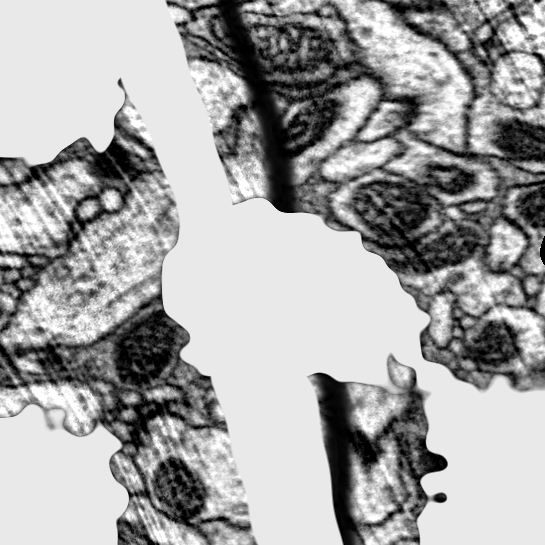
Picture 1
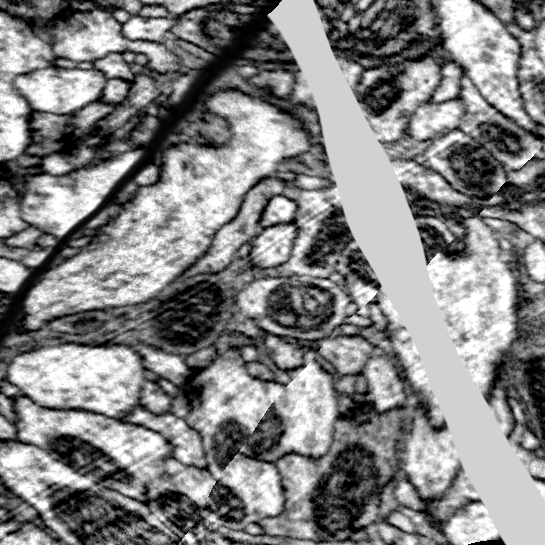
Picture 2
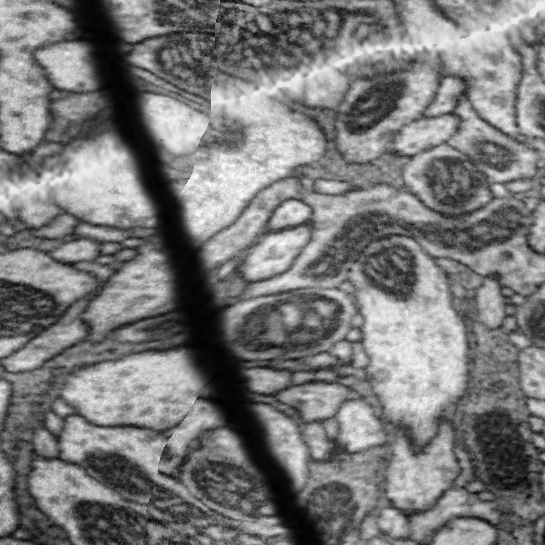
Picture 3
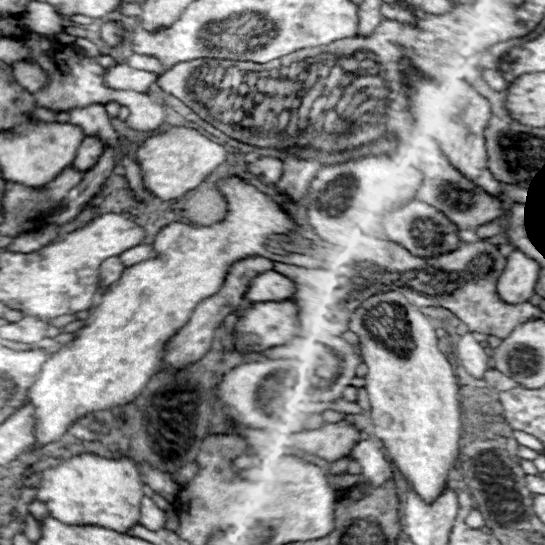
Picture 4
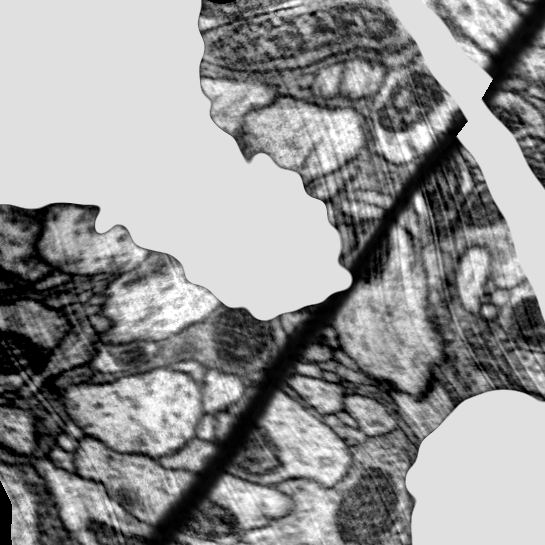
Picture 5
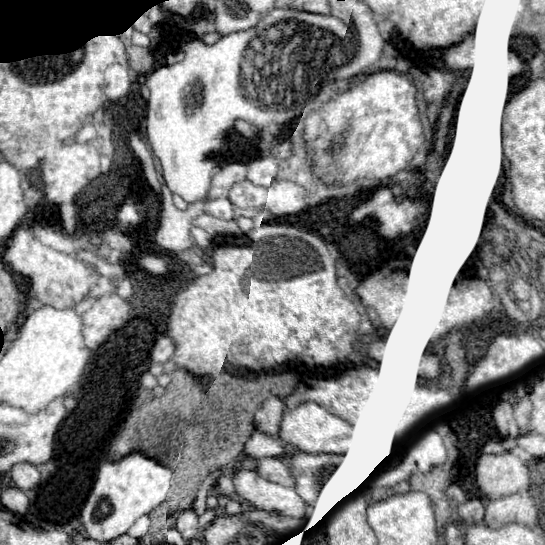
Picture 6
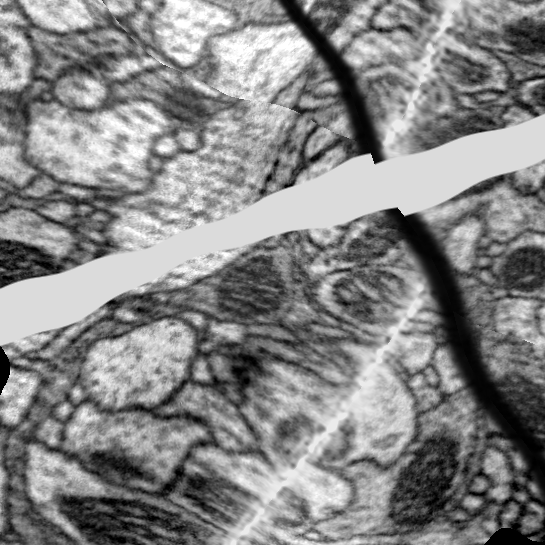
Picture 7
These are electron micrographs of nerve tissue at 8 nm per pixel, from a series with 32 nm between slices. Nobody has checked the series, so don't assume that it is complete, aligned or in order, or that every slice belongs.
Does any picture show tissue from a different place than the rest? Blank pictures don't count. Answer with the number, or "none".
6

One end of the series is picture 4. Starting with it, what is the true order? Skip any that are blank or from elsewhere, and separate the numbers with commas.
4, 2, 3, 1, 7, 5

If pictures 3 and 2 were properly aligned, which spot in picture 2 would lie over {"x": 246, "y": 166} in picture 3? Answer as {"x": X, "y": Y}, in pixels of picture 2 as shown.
{"x": 233, "y": 161}

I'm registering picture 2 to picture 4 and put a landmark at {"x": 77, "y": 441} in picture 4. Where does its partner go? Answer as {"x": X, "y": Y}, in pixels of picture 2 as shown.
{"x": 58, "y": 335}

